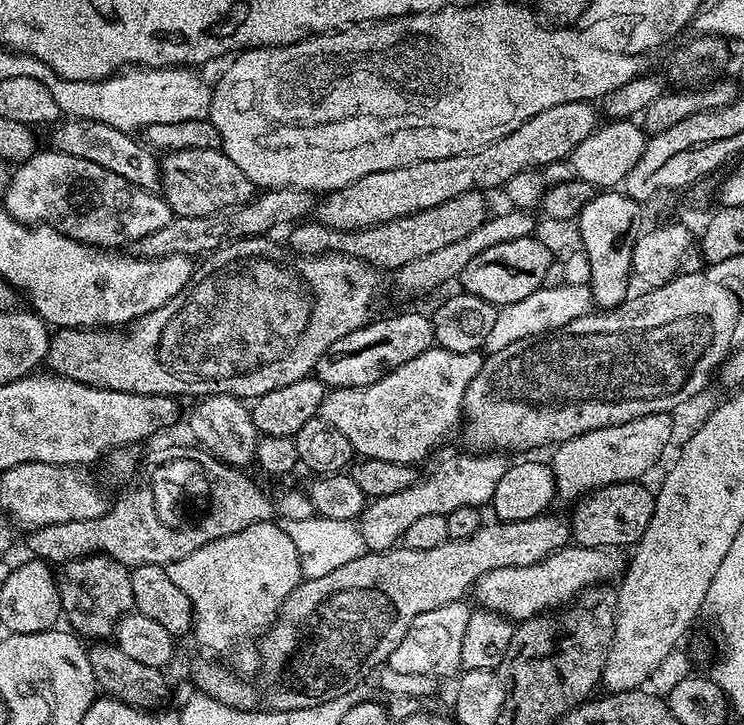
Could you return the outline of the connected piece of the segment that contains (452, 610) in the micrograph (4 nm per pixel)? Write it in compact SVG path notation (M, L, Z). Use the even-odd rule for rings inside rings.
M455 600L414 618L410 630L406 630L406 638L402 638L402 642L398 642L398 650L390 654L387 667L403 674L455 677L461 671L462 638L466 634L466 622L470 622L473 613L473 609L466 605L464 600Z

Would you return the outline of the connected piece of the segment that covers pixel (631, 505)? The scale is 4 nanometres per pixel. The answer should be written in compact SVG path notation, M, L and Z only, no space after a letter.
M628 480L625 484L611 484L605 488L597 488L595 492L575 501L572 516L570 515L570 536L581 548L614 548L640 543L642 534L646 534L646 526L650 526L650 518L654 514L655 491L647 488L644 482Z

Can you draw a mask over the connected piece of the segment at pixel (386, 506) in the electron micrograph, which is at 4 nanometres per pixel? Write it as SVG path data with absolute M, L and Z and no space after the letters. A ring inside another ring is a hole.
M499 451L467 455L442 461L425 480L424 477L417 479L414 486L401 490L399 494L375 497L358 520L367 547L374 552L386 552L403 541L404 535L410 526L414 526L414 522L418 522L418 518L429 517L430 514L448 517L454 510L462 510L462 506L480 508L487 505L495 494L498 482L506 474L510 460Z

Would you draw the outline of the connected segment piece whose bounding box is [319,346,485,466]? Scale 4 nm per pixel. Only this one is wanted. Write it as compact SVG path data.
M439 346L430 347L418 354L418 358L410 358L410 362L398 366L398 370L378 378L378 382L370 386L331 389L322 402L319 419L334 426L334 430L342 430L342 434L350 438L357 457L419 465L419 460L426 459L443 442L447 432L461 427L468 387L480 373L484 361L480 352L451 352Z

